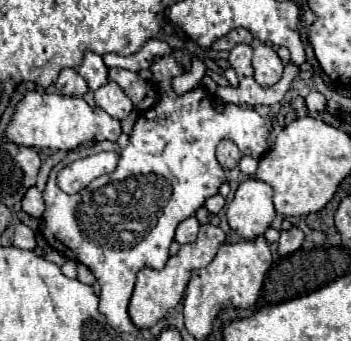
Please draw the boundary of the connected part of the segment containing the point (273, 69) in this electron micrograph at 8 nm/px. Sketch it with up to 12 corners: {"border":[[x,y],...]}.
{"border":[[261,43],[253,53],[253,73],[261,87],[281,79],[283,63],[273,47]]}

